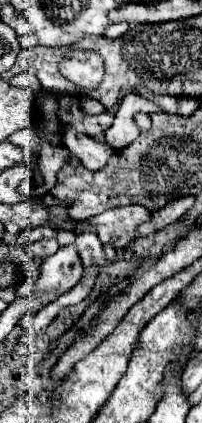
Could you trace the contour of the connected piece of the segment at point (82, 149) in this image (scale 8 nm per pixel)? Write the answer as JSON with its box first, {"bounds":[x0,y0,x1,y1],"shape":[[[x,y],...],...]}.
{"bounds":[63,131,113,171],"shape":[[[67,131],[63,143],[71,153],[75,153],[83,167],[91,171],[99,171],[107,165],[109,157],[113,155],[113,149],[107,143],[99,143],[95,139],[87,139],[85,135],[75,135],[75,131]]]}

